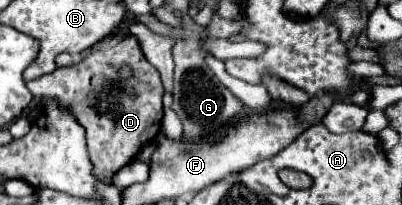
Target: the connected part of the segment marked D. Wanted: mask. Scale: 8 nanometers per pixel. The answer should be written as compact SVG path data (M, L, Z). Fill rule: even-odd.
M125 37L111 49L93 51L71 67L57 67L53 73L29 81L27 87L35 97L57 99L59 105L77 119L87 133L87 153L93 163L93 175L109 185L113 183L115 173L129 165L145 145L155 141L161 131L165 89L161 85L159 71L143 59L143 51L135 37ZM121 67L131 67L133 71L125 87L135 97L97 97L97 87L111 89L111 85L119 81Z

